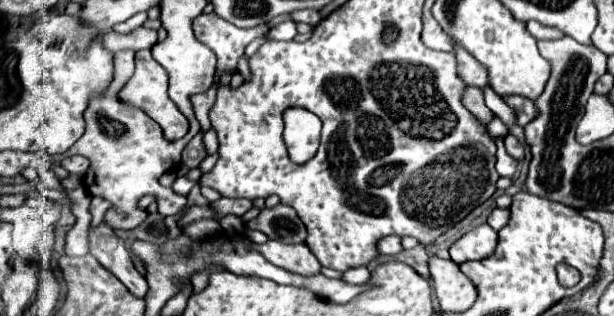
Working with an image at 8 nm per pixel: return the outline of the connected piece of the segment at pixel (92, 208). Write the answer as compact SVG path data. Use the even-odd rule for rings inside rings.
M92 197L92 203L89 206L89 212L92 217L90 226L96 227L103 222L104 216L108 209L111 207L109 201L100 197Z

